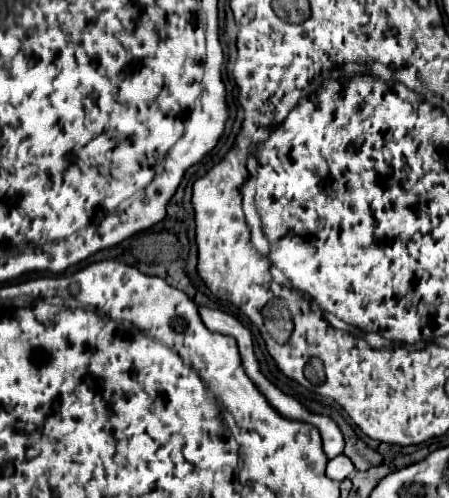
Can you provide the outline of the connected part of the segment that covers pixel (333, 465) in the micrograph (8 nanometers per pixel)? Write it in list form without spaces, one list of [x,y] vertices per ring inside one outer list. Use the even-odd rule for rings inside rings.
[[[344,454],[332,458],[332,460],[328,462],[328,468],[326,468],[326,474],[328,474],[332,480],[338,480],[338,482],[344,480],[344,478],[348,478],[350,472],[354,472],[354,464],[352,464],[350,458],[344,456]]]

